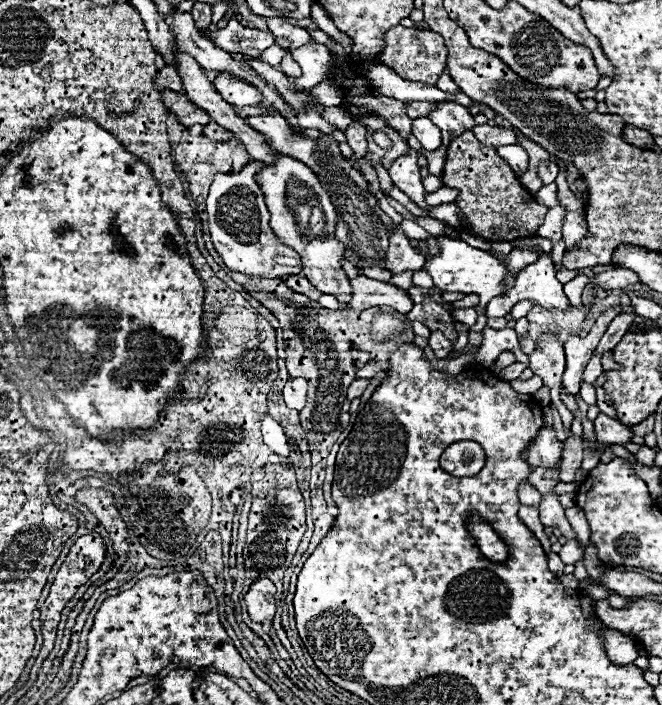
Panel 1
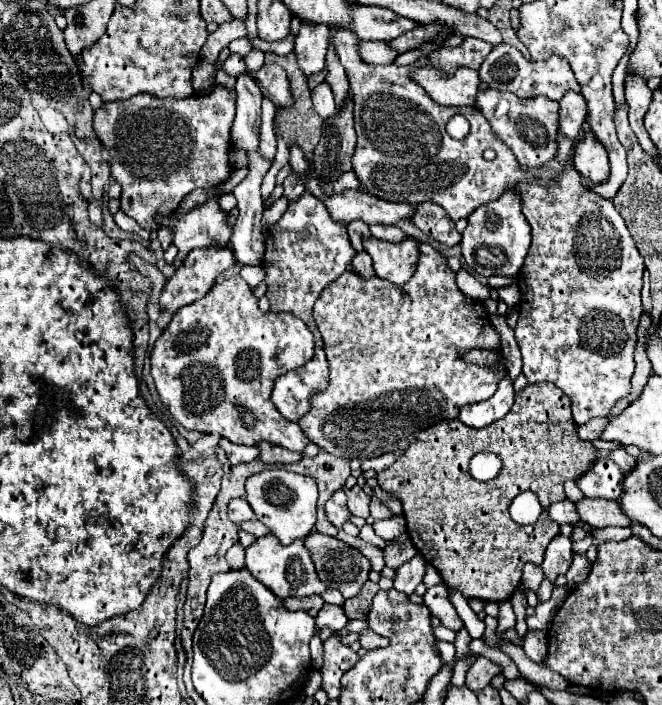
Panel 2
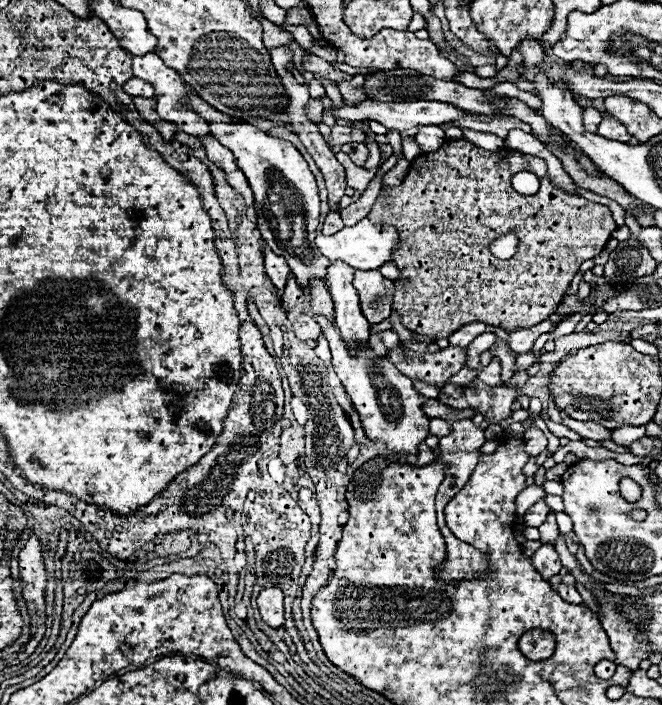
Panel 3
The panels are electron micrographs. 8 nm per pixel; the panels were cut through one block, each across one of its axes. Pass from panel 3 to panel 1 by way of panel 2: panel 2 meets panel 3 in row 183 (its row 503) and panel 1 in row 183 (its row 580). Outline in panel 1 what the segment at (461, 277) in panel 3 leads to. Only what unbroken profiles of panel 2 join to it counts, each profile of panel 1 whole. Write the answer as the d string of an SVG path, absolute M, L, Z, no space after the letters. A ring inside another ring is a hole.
M472 132L460 134L460 138L450 144L442 184L460 190L454 204L462 208L466 216L466 230L490 242L512 242L522 236L534 236L548 212L548 208L538 204L534 196L518 182L518 176L506 160L496 154L496 148L484 146Z

